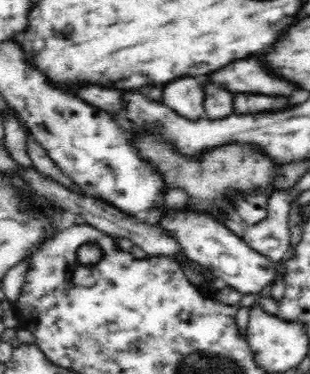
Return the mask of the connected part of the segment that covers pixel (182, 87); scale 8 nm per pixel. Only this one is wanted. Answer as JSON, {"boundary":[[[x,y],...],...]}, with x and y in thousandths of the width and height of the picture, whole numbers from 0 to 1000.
{"boundary":[[[584,206],[552,217],[526,238],[532,281],[610,324],[648,318],[661,302],[661,249],[648,233],[648,211],[655,206]]]}

